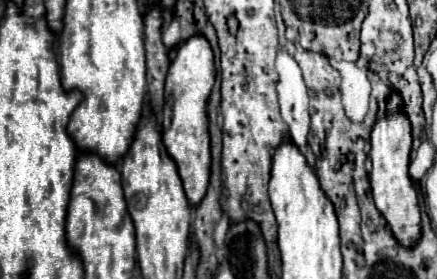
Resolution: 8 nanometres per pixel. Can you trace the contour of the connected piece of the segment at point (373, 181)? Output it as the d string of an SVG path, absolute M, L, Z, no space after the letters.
M394 92L386 104L386 118L378 118L376 126L372 130L372 172L370 172L370 186L374 204L380 210L380 214L386 218L392 236L400 246L414 246L420 238L420 208L418 208L418 196L414 190L414 184L408 174L408 156L412 146L410 136L410 122L408 118L398 110L402 104L400 96Z

